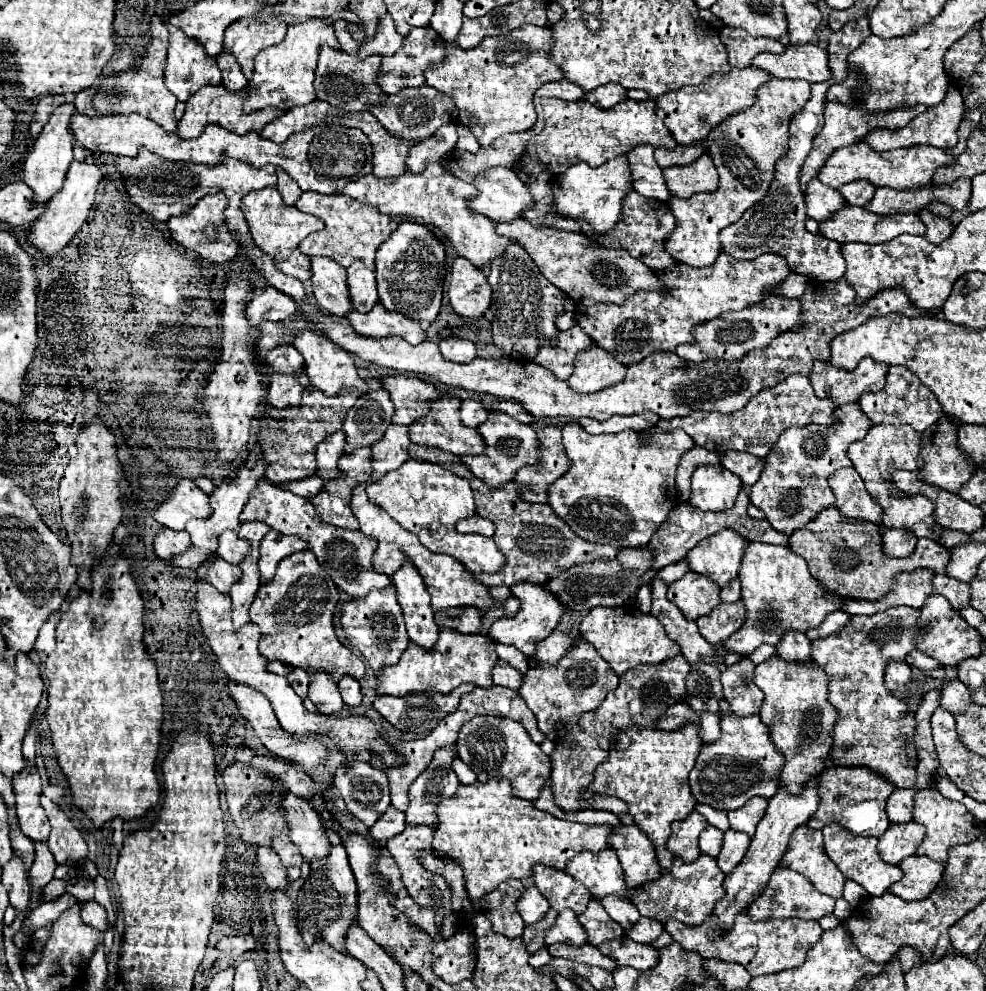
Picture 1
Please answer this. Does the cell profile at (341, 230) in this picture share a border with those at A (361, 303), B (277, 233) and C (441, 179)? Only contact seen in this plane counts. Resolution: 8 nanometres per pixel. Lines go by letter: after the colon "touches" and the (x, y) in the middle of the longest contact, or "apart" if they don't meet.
A: touches (362, 261)
B: touches (309, 233)
C: touches (369, 203)

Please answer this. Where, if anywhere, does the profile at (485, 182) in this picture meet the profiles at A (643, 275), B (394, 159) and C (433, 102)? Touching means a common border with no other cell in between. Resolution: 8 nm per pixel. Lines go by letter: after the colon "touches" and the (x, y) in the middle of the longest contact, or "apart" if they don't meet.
A: touches (509, 222)
B: apart
C: apart

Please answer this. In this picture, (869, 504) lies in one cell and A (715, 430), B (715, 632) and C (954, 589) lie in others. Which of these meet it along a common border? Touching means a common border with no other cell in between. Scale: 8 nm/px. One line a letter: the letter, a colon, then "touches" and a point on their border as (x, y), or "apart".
A: apart
B: apart
C: apart

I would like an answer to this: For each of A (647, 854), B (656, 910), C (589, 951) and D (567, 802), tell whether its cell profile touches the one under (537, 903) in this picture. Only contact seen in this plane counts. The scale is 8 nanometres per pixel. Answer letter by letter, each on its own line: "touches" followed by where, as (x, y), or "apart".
A: apart
B: apart
C: apart
D: apart

